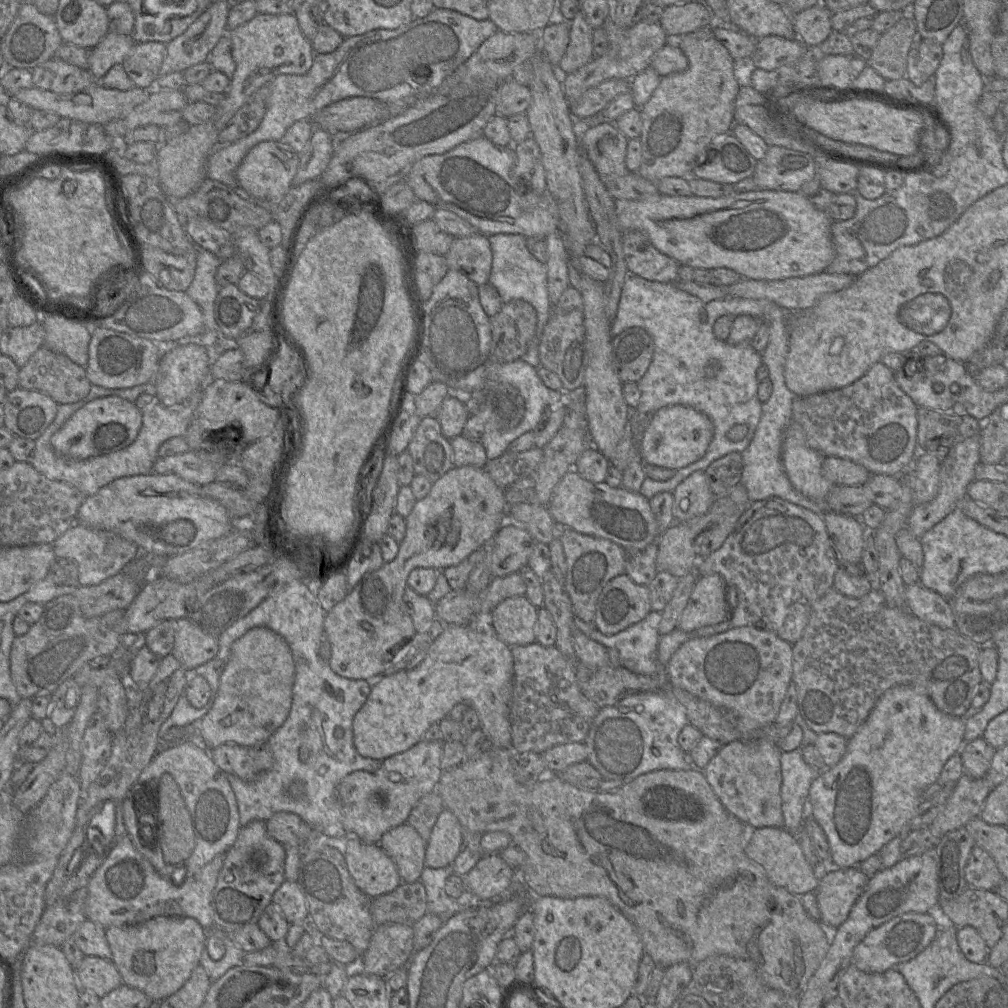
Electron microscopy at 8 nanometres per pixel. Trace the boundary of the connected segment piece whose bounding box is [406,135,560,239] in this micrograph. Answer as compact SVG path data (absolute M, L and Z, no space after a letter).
M482 135L474 140L459 144L458 146L445 152L444 154L429 155L421 158L412 166L406 178L406 181L413 190L416 200L423 200L430 203L435 208L443 208L454 212L455 214L466 220L468 223L470 223L476 229L476 231L486 236L502 233L502 234L520 234L525 236L526 238L536 237L539 239L544 239L545 237L547 237L552 233L560 234L560 213L554 197L548 190L546 190L543 194L535 193L528 185L527 181L521 179L520 177L517 177L516 180L516 176L513 176L515 161L516 161L516 153L514 151L514 147L497 146Z

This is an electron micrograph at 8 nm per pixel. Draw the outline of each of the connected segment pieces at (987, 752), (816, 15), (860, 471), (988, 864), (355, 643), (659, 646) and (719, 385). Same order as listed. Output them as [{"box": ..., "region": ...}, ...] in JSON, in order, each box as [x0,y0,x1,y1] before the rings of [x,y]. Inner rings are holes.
[{"box":[960,738,995,778],"region":[[[983,738],[965,743],[960,751],[964,773],[972,778],[985,777],[995,751]]]},{"box":[793,3,832,50],"region":[[[822,3],[793,15],[796,37],[809,49],[816,50],[831,34],[832,12]]]},{"box":[821,456,872,486],"region":[[[824,456],[821,472],[833,485],[848,486],[863,486],[872,475],[862,465],[834,456]]]},{"box":[965,845,1004,890],"region":[[[975,845],[965,866],[968,886],[983,890],[994,890],[1004,880],[994,859],[978,845]]]},{"box":[324,466,507,681],"region":[[[454,466],[431,486],[429,494],[416,501],[405,518],[406,534],[395,559],[366,573],[324,618],[324,634],[331,646],[330,668],[349,679],[374,681],[383,676],[394,652],[415,634],[411,617],[405,612],[403,595],[410,572],[416,568],[442,571],[456,566],[490,542],[507,522],[504,490],[484,468]]]},{"box":[584,611,731,675],"region":[[[650,611],[644,619],[617,634],[605,635],[597,629],[584,634],[607,649],[616,649],[622,659],[623,667],[630,671],[641,675],[656,675],[665,672],[672,655],[684,642],[720,634],[731,628],[731,622],[727,619],[719,624],[704,626],[692,632],[684,632],[676,628],[671,633],[660,636],[658,626],[661,619],[662,614],[660,612]]]},{"box":[611,275,790,499],"region":[[[628,275],[618,304],[615,319],[611,323],[611,336],[616,337],[624,330],[633,327],[644,329],[653,343],[651,363],[637,383],[641,393],[636,411],[642,415],[652,415],[657,410],[682,405],[705,414],[712,422],[714,435],[705,455],[698,461],[675,471],[672,478],[656,481],[645,477],[640,494],[647,499],[660,492],[673,492],[675,488],[695,471],[704,471],[715,460],[731,452],[742,453],[752,441],[762,414],[762,403],[758,399],[759,381],[757,369],[765,362],[776,362],[774,382],[784,378],[784,362],[788,354],[788,336],[790,330],[789,313],[774,302],[753,300],[740,297],[726,297],[720,300],[703,302],[699,298],[680,290],[673,283],[660,283],[639,276]],[[750,315],[768,325],[770,338],[763,353],[757,352],[751,344],[732,345],[718,340],[713,333],[713,325],[721,316],[732,318]],[[709,361],[720,363],[720,371],[715,377],[709,377],[705,368]],[[734,425],[748,427],[746,437],[738,442],[727,438],[727,432]]]}]

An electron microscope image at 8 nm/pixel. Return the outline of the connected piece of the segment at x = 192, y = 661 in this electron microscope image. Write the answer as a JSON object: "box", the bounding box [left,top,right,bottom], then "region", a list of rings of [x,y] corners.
{"box":[171,617,218,672],"region":[[[187,617],[175,621],[171,654],[188,672],[213,659],[218,648],[218,637],[205,633]]]}

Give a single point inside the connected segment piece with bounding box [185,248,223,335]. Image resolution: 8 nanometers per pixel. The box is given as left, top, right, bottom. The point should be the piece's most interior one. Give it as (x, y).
(204, 289)

